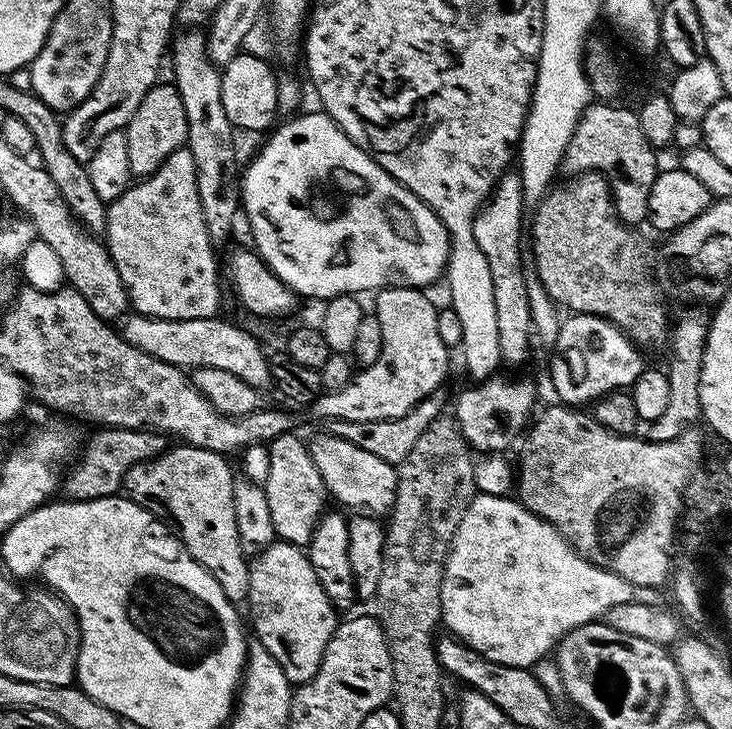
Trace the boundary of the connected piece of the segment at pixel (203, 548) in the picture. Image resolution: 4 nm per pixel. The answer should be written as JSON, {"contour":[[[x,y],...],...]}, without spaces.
{"contour":[[[169,447],[153,460],[144,460],[133,466],[124,479],[123,495],[157,518],[168,518],[168,515],[172,515],[171,523],[174,528],[176,523],[175,531],[184,543],[184,549],[215,578],[218,586],[222,586],[222,594],[226,594],[232,604],[243,605],[250,594],[250,560],[242,546],[242,538],[238,538],[238,525],[234,519],[232,468],[224,461],[227,459],[221,453],[205,448],[179,447]]]}

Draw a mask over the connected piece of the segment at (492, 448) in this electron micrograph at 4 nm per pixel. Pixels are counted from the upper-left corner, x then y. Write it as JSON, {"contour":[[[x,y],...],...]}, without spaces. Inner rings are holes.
{"contour":[[[497,374],[472,387],[476,388],[466,389],[456,400],[456,425],[466,438],[469,448],[477,453],[507,453],[507,448],[512,443],[515,445],[529,427],[532,407],[536,404],[535,386],[528,380],[520,380],[516,384],[514,377]]]}

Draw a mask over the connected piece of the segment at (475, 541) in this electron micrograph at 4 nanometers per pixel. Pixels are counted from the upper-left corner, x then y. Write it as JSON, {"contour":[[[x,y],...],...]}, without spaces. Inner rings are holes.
{"contour":[[[477,494],[462,514],[448,561],[444,564],[440,614],[443,627],[448,627],[445,629],[467,648],[496,664],[531,669],[539,660],[545,659],[569,632],[583,624],[599,621],[609,609],[622,606],[622,602],[637,600],[643,604],[660,604],[660,594],[655,588],[634,586],[618,578],[618,574],[609,568],[600,568],[582,558],[554,525],[538,518],[519,499],[508,494]]]}

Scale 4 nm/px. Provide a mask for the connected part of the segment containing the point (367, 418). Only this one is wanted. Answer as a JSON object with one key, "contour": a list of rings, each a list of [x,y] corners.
{"contour":[[[381,288],[375,293],[376,308],[374,315],[382,325],[382,354],[378,362],[369,368],[360,368],[352,381],[337,392],[324,392],[310,405],[310,411],[316,416],[328,416],[329,421],[374,422],[375,420],[397,420],[418,406],[428,396],[439,393],[440,383],[448,372],[448,349],[438,335],[438,308],[432,305],[427,291],[419,288]]]}

